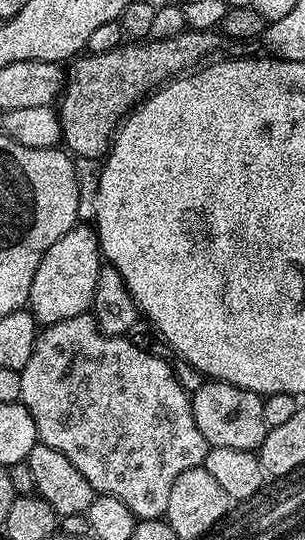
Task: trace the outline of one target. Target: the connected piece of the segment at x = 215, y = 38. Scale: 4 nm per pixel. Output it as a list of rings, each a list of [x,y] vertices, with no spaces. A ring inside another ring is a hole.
[[[186,28],[165,39],[139,39],[119,45],[113,51],[80,55],[66,70],[65,84],[57,102],[62,144],[76,158],[98,162],[106,157],[115,130],[123,124],[124,117],[160,85],[167,84],[172,77],[182,77],[212,59],[258,57],[260,53],[258,40],[242,41],[213,29]]]

